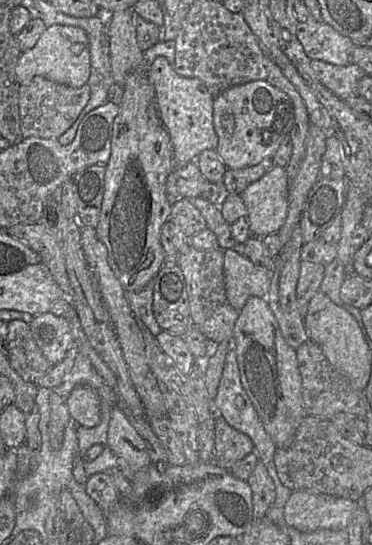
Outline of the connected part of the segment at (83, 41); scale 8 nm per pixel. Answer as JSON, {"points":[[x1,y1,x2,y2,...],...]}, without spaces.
{"points":[[54,24,46,28,33,48,21,53,16,66,16,77,20,85,28,85,34,77,41,76,80,88,87,83,90,68,90,48,86,32,80,27]]}

